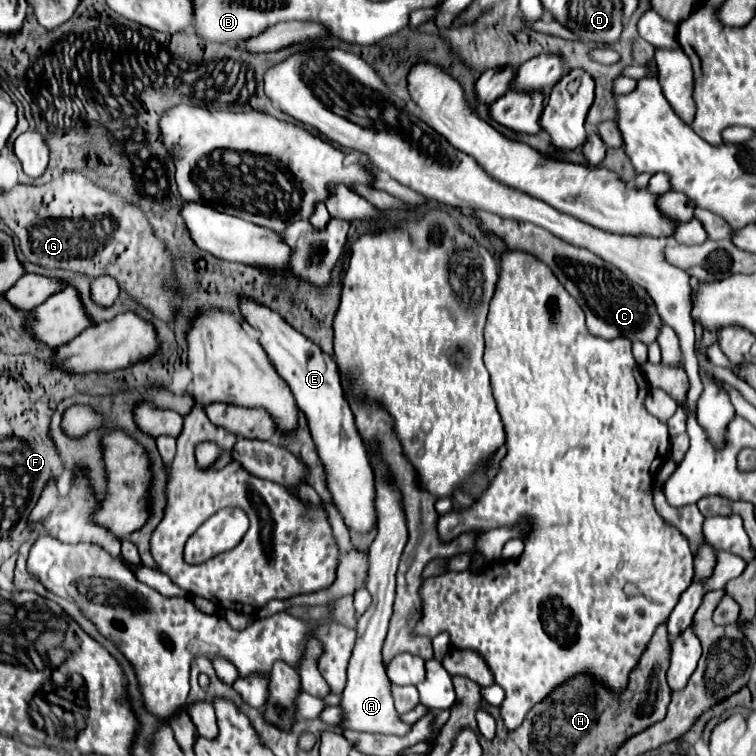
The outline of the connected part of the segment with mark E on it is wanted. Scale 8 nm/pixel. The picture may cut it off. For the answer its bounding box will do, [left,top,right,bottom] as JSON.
[240,297,376,531]

